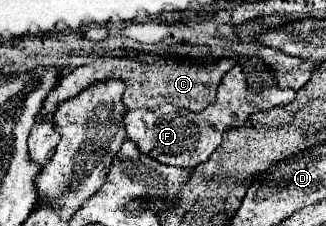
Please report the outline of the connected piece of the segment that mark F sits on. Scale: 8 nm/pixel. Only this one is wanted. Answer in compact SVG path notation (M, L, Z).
M232 67L216 93L214 103L206 107L200 113L190 113L190 111L178 111L172 105L162 105L158 109L134 109L124 115L126 123L126 133L128 137L138 145L138 149L148 155L150 159L156 159L164 165L174 165L174 167L184 167L184 169L194 169L196 165L204 163L218 147L222 133L228 131L230 127L240 127L252 113L258 111L268 111L282 107L294 99L292 89L280 89L278 85L272 85L264 89L260 95L256 91L250 91L246 85L250 67Z

